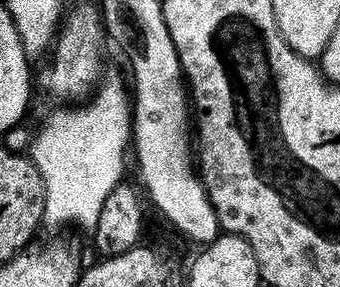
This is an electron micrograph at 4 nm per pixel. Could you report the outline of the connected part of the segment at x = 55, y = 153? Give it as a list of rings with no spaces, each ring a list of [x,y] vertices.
[[[104,79],[94,89],[93,95],[86,101],[84,108],[81,106],[59,106],[56,112],[47,116],[47,121],[39,128],[39,133],[34,133],[29,144],[29,158],[37,166],[37,170],[43,179],[45,186],[45,210],[44,217],[48,221],[59,224],[62,220],[68,220],[71,224],[80,224],[87,230],[94,230],[97,226],[97,218],[101,218],[101,202],[124,179],[123,155],[128,155],[129,146],[125,144],[127,132],[125,123],[129,110],[129,96],[123,90],[123,84],[119,80]]]

